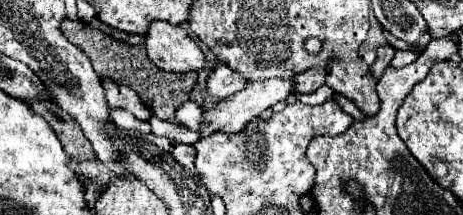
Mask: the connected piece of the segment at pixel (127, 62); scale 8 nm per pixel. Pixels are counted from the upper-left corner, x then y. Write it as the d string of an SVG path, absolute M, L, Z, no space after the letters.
M65 19L61 23L61 31L63 31L63 35L71 43L75 43L77 47L83 49L83 53L91 59L93 69L99 75L111 77L115 83L127 85L127 87L135 89L139 99L143 101L143 105L153 115L157 115L159 119L165 119L165 121L175 121L175 117L173 117L175 109L183 101L189 99L189 93L195 87L195 81L197 81L197 73L195 71L189 71L189 73L169 73L169 71L157 69L157 65L153 65L153 61L149 61L143 43L141 45L129 45L129 43L115 41L113 37L105 35L103 31L93 29L89 25L85 25L85 23L79 23L79 21Z

